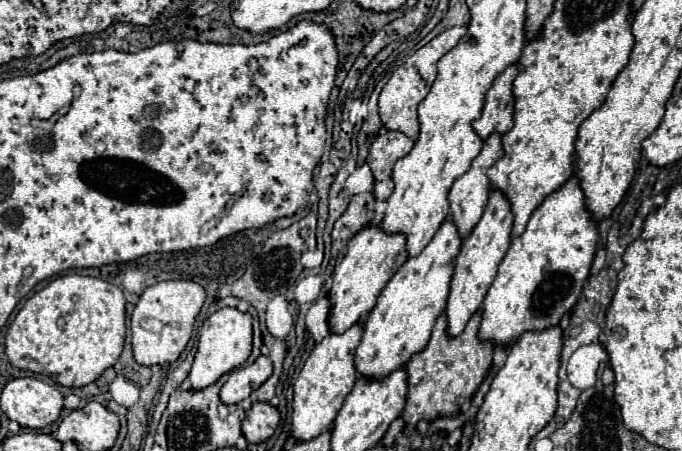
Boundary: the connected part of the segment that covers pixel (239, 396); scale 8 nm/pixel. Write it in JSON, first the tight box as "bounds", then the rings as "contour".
{"bounds":[221,356,273,406],"contour":[[[259,356],[253,364],[233,370],[221,388],[221,402],[229,406],[245,400],[271,376],[271,372],[273,372],[273,364],[267,356]]]}

